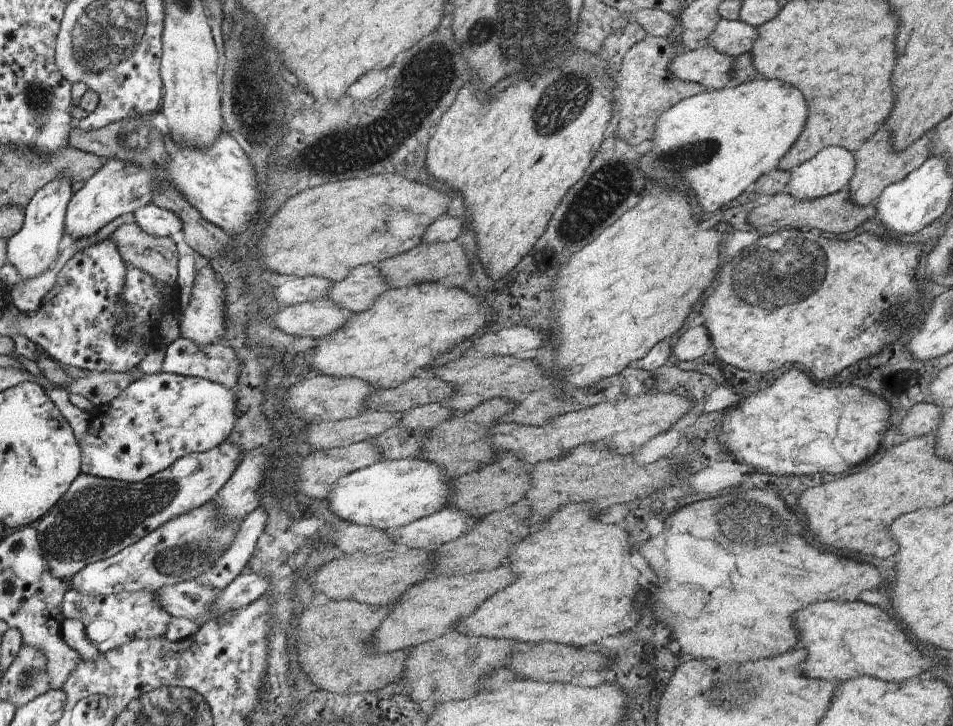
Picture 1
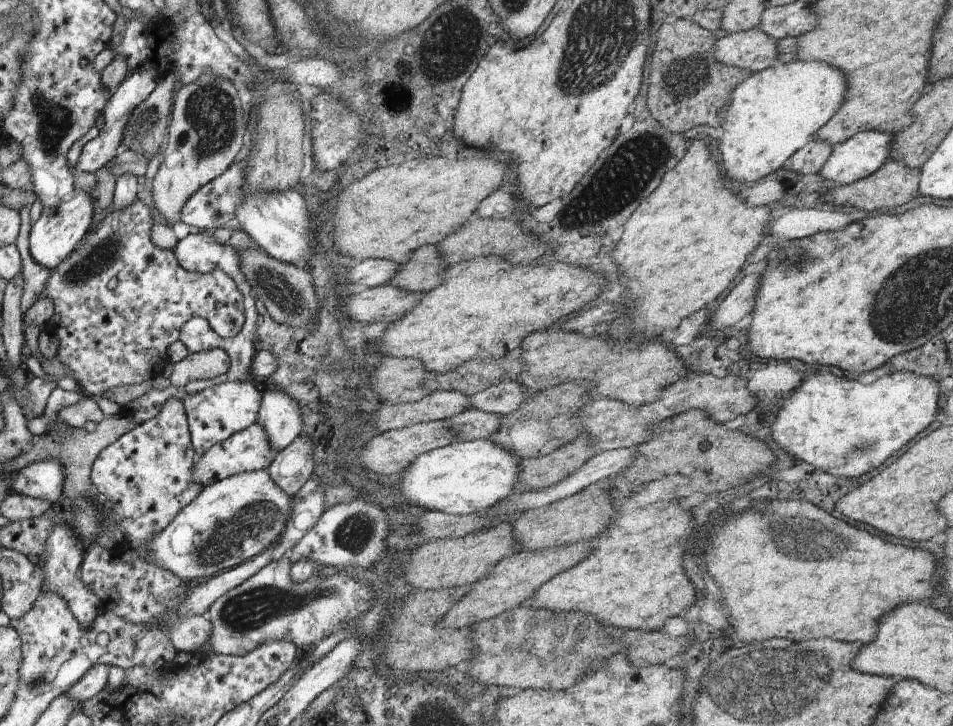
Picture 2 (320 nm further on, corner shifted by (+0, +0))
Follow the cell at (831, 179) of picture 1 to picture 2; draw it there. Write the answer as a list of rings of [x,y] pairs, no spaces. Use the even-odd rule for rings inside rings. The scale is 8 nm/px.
[[[879,130],[860,131],[836,146],[819,174],[843,185],[866,178],[890,160],[895,138]]]

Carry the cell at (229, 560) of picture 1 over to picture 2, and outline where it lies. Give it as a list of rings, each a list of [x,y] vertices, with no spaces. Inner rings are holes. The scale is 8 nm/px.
[[[299,435],[292,444],[277,454],[267,468],[277,486],[290,498],[295,497],[309,482],[318,468],[315,465],[311,439]]]

